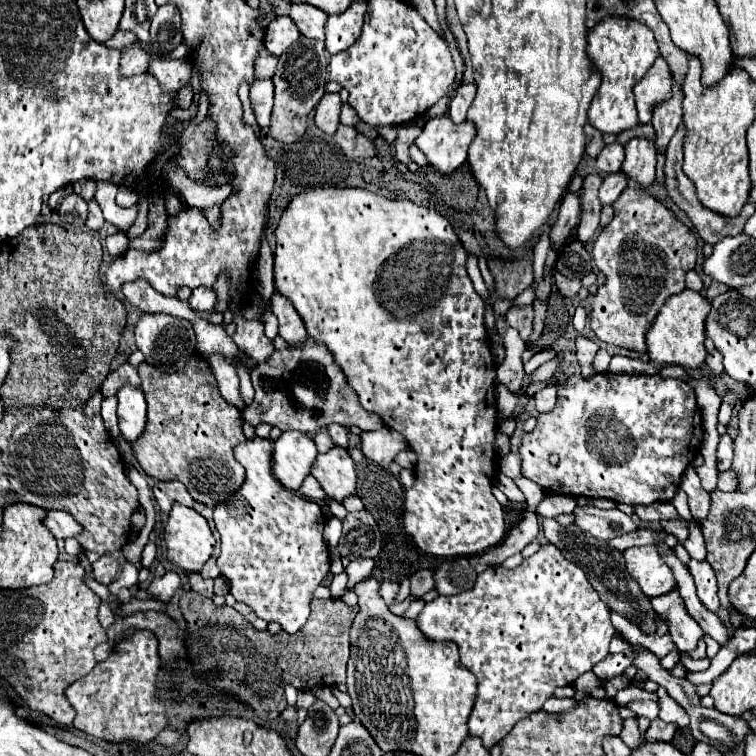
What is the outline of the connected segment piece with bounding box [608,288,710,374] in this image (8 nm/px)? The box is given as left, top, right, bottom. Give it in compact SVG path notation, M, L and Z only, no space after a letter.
M682 290L680 294L670 296L662 310L658 312L658 318L646 332L646 348L650 362L641 363L638 359L632 359L625 356L615 355L611 358L608 366L608 372L615 374L656 374L662 366L668 364L680 364L688 368L698 368L704 364L706 358L706 348L704 348L704 320L710 312L710 302L694 292L694 290Z

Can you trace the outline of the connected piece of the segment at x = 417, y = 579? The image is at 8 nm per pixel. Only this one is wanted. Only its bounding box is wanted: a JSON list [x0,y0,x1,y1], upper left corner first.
[412,570,434,598]

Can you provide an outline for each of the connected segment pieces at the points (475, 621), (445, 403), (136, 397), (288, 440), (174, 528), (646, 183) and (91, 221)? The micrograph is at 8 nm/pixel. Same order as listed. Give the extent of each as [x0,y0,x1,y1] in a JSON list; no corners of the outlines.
[[416,544,616,750],[274,188,506,556],[116,386,146,444],[274,430,316,490],[164,502,216,572],[622,138,656,188],[86,200,104,230]]

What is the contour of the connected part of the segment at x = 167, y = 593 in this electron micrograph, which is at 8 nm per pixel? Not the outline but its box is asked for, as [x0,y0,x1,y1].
[148,572,180,602]

